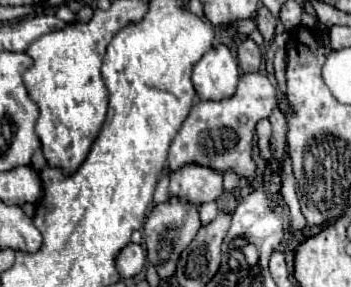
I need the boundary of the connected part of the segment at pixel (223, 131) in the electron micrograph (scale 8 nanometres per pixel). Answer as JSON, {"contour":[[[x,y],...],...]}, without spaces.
{"contour":[[[242,74],[238,82],[238,90],[232,98],[226,100],[200,100],[192,106],[190,114],[178,128],[174,140],[168,148],[166,168],[170,172],[176,172],[178,168],[186,164],[198,164],[214,168],[220,174],[234,172],[242,178],[252,180],[256,176],[258,164],[252,160],[252,148],[254,148],[254,132],[256,124],[262,118],[268,118],[274,108],[282,108],[284,112],[292,112],[290,104],[280,96],[278,88],[272,84],[272,80],[262,74]]]}

